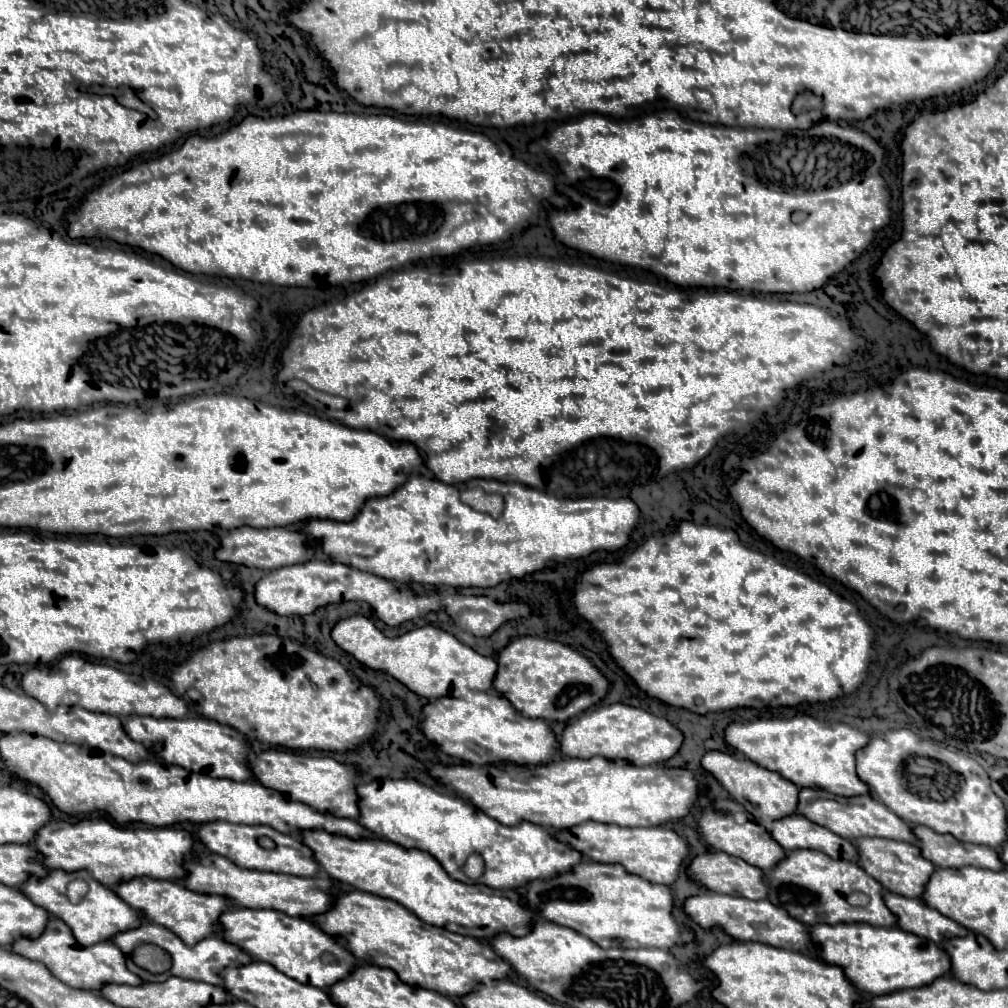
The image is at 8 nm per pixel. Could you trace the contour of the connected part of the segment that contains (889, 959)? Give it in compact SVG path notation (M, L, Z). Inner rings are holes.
M817 924L811 928L811 938L819 948L819 956L827 964L837 964L845 970L847 978L865 994L869 996L885 996L891 992L907 990L907 988L921 988L931 984L933 980L951 972L951 958L949 954L935 942L921 938L917 934L905 932L897 926L893 928L877 928L871 924Z

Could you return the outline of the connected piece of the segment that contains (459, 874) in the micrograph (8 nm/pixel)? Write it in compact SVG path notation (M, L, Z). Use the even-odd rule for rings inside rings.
M373 780L373 782L367 782L367 784L359 784L359 786L357 786L357 792L359 792L359 798L361 798L361 800L359 800L359 810L361 810L359 824L361 824L361 826L365 826L373 836L391 840L391 842L395 842L395 844L399 844L399 846L403 846L403 848L419 848L419 850L429 852L433 858L439 860L439 864L447 870L447 874L449 874L451 878L459 880L459 882L475 882L475 880L469 880L469 878L463 874L463 864L465 864L465 860L467 860L473 852L479 852L479 854L483 856L483 860L485 860L485 874L479 878L479 884L485 884L485 886L489 886L489 888L501 888L501 890L503 890L503 888L523 888L523 886L527 886L531 880L549 880L549 878L555 878L555 876L559 876L559 872L571 872L571 868L575 868L575 864L579 864L579 860L583 860L583 854L581 854L581 852L577 852L577 850L571 848L569 844L557 840L553 832L549 832L547 828L543 828L543 826L539 826L539 824L519 822L519 826L505 826L505 824L501 824L501 822L489 818L483 810L475 808L475 806L473 806L471 802L467 802L465 798L455 796L455 794L437 792L437 790L425 786L425 784L417 782L417 780Z

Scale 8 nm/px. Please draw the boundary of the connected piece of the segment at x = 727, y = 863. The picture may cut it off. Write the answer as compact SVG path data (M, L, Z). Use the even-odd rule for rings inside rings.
M725 852L697 856L689 866L689 876L713 892L745 896L751 900L767 898L763 870Z

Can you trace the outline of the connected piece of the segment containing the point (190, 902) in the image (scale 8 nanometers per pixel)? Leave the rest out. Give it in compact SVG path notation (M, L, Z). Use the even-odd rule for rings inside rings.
M143 876L143 878L133 878L129 882L119 884L115 892L129 906L133 906L135 910L141 910L147 920L173 930L187 946L197 944L199 940L221 932L219 916L229 910L229 902L223 900L223 896L193 892L177 880L153 880L153 878Z

